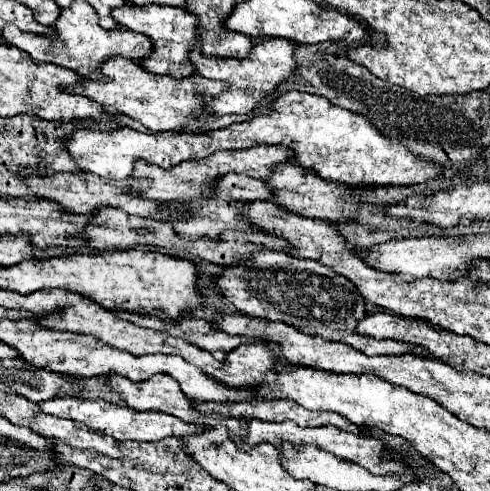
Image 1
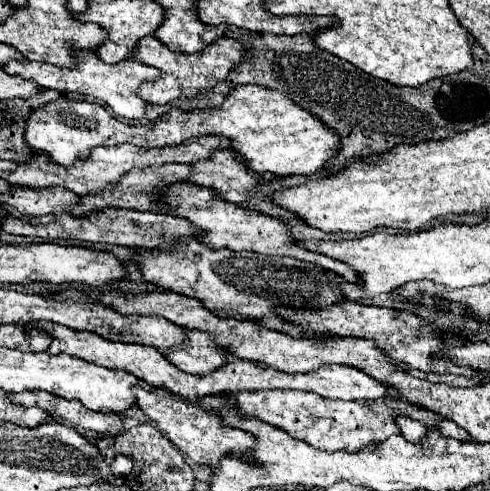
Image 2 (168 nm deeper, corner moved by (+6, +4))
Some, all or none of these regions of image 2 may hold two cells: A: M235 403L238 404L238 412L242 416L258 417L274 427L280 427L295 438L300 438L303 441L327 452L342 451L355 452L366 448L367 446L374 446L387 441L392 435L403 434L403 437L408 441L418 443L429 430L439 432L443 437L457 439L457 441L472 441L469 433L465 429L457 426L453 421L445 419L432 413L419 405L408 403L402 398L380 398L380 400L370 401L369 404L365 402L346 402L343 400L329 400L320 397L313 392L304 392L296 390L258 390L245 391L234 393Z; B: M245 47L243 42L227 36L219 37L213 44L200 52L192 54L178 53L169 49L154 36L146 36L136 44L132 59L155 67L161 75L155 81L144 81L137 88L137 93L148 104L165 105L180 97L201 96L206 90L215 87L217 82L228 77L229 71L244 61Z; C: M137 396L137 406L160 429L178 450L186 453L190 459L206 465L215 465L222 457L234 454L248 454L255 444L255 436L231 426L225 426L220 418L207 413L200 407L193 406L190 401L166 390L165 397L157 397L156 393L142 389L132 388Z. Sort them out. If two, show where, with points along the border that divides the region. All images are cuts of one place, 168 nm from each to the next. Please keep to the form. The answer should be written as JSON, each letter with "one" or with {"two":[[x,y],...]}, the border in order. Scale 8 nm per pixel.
{"A":{"two":[[430,429],[418,420],[402,415],[395,420],[400,433]]},"B":"one","C":"one"}

